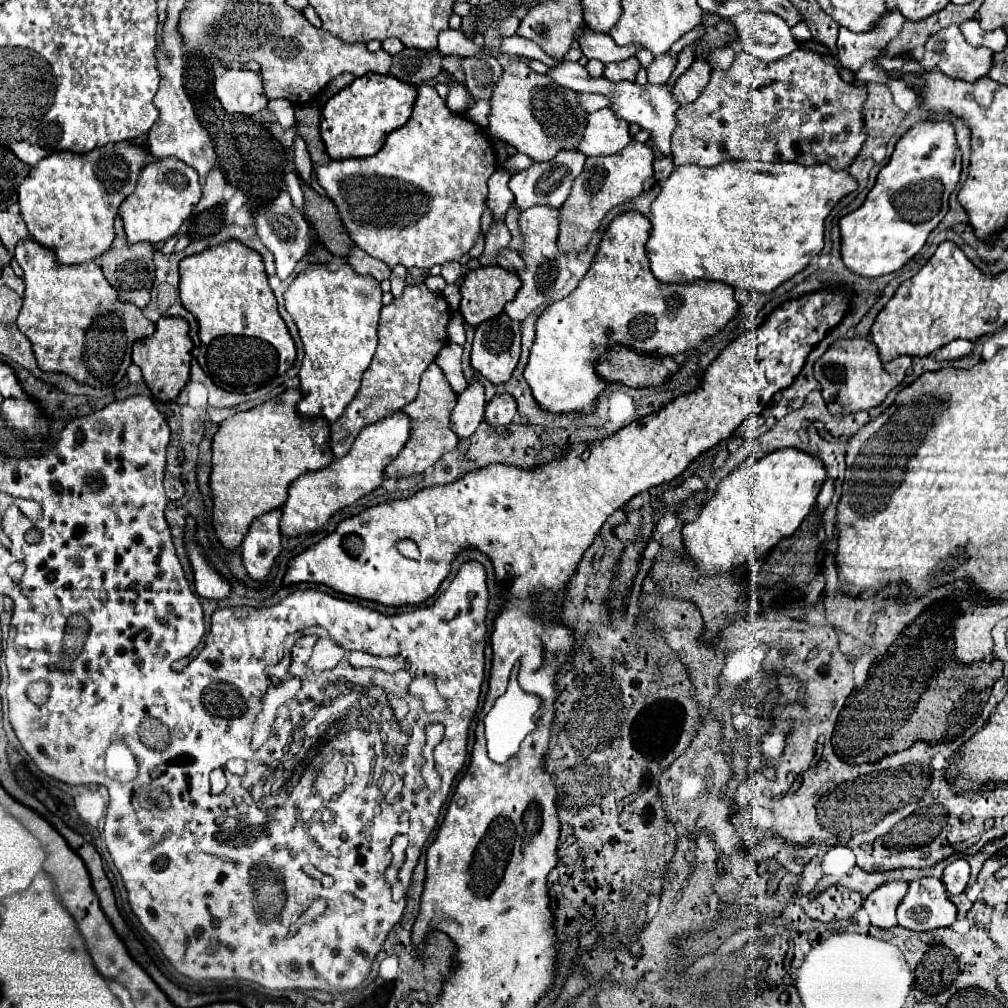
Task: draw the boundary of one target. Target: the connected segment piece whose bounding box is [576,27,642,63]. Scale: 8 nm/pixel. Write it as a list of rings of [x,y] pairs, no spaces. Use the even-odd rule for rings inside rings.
[[[584,27],[576,39],[580,41],[580,49],[588,59],[598,59],[602,63],[614,63],[614,61],[624,61],[628,57],[634,57],[642,45],[630,43],[626,47],[618,47],[614,39],[606,33],[592,33],[588,27]]]

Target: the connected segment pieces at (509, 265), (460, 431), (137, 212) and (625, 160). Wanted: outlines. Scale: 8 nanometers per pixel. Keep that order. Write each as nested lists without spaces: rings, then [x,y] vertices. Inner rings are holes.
[[[510,247],[502,249],[502,255],[498,255],[498,265],[508,269],[508,271],[518,271],[524,267],[524,261],[516,251],[510,251]]]
[[[474,377],[472,381],[468,381],[468,387],[458,395],[456,407],[450,415],[450,427],[456,431],[460,439],[470,437],[476,431],[476,427],[484,419],[484,407],[484,387]]]
[[[158,159],[144,167],[142,175],[138,177],[138,185],[134,193],[120,205],[120,215],[124,221],[124,231],[130,243],[150,241],[160,243],[170,239],[182,223],[192,215],[194,207],[202,197],[202,185],[198,173],[176,159]]]
[[[632,139],[622,151],[614,155],[600,155],[600,157],[588,157],[584,171],[574,179],[572,191],[562,205],[560,215],[560,241],[562,251],[584,251],[592,233],[598,229],[604,215],[624,203],[626,199],[638,197],[644,191],[644,183],[652,179],[652,163],[654,155],[648,143],[640,143]]]

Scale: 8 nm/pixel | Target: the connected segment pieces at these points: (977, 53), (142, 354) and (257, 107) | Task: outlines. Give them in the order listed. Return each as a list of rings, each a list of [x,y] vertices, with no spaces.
[[[950,25],[950,27],[944,27],[942,31],[930,35],[930,39],[926,41],[926,53],[920,59],[920,63],[906,65],[904,73],[908,73],[908,71],[912,71],[912,73],[916,73],[916,71],[930,71],[930,69],[934,69],[938,65],[940,71],[950,75],[950,77],[958,77],[958,79],[964,79],[964,81],[976,81],[978,77],[988,75],[990,59],[992,59],[992,51],[990,49],[986,49],[986,47],[972,47],[970,43],[966,43],[966,39],[962,37],[960,29]]]
[[[160,317],[156,321],[156,329],[146,339],[138,339],[134,343],[132,361],[142,369],[142,377],[152,391],[152,395],[160,401],[172,401],[178,397],[180,389],[190,379],[190,361],[194,343],[190,339],[190,327],[184,319],[178,317]]]
[[[226,69],[214,79],[214,93],[228,113],[252,115],[268,107],[262,75],[246,69]]]

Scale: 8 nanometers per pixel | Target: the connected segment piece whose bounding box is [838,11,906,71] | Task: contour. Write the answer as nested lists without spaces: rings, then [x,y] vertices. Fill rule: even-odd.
[[[886,11],[886,15],[882,15],[882,19],[878,21],[878,27],[874,27],[874,31],[854,33],[854,31],[846,31],[846,27],[840,27],[840,31],[838,31],[840,65],[844,69],[856,71],[864,63],[878,57],[884,51],[884,47],[890,43],[890,39],[898,35],[904,21],[906,19],[902,19],[902,15],[898,15],[898,11]]]

